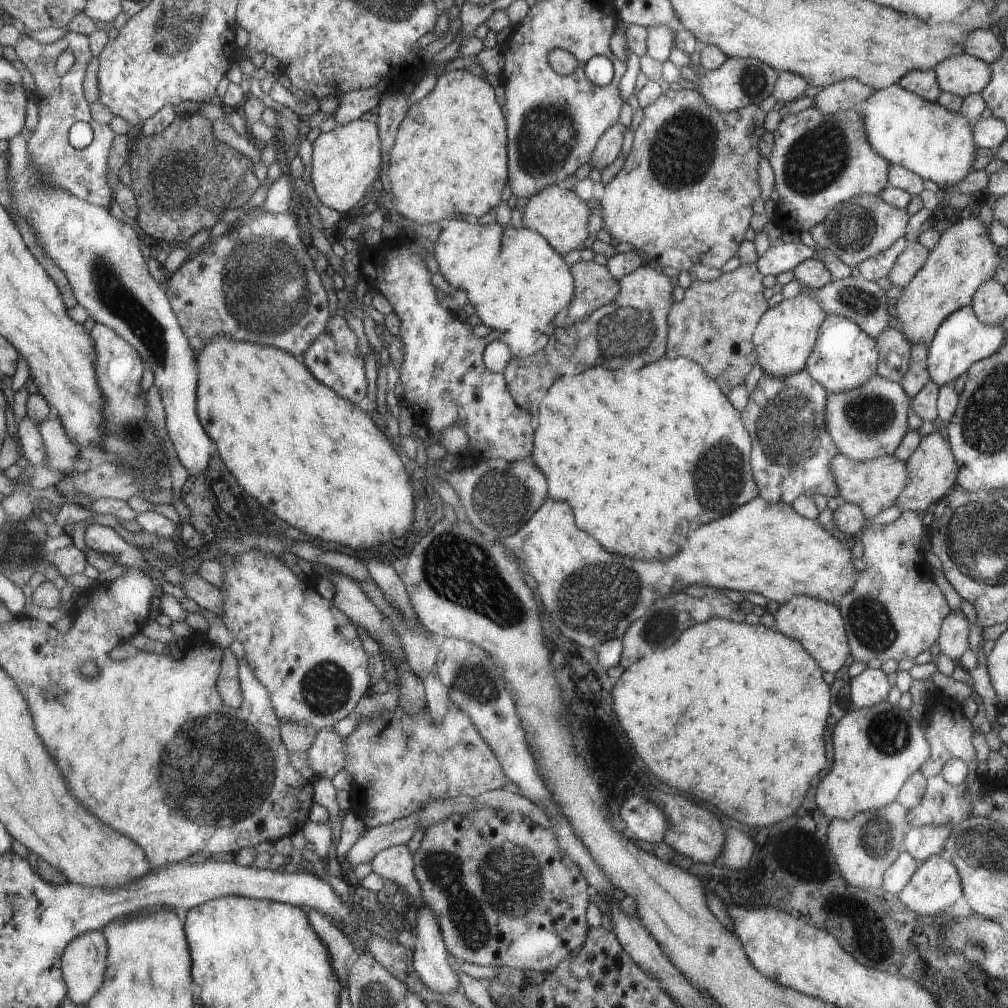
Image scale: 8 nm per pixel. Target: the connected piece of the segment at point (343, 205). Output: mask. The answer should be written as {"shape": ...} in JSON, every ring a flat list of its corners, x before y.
{"shape":[[357,119,349,124,337,124,332,131,320,134,313,146,310,176,318,198,322,204,339,212,353,210,365,196,367,186,378,178,381,152,377,128,373,126,371,119]]}

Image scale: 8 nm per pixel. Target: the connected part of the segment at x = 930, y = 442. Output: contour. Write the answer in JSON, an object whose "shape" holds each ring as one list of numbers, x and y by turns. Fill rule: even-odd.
{"shape":[[936,430,921,437,911,456,906,460,908,466,908,483,900,492,895,504,902,511,913,511,916,514,922,515,939,498,943,498,943,494,949,490,949,486,955,480,955,472,957,472,958,467,955,457,951,456,949,458,949,445,948,442,945,442,937,434]]}

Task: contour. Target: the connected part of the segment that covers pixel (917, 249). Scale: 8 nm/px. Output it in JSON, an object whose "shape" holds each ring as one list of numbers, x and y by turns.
{"shape":[[917,241,909,242,887,274,892,286,899,286,902,289,925,262,928,254,929,251]]}

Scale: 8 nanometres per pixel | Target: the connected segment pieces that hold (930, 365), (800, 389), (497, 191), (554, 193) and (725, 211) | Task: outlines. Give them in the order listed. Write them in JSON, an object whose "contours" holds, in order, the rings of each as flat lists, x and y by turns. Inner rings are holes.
{"contours":[[[970,305,958,308,945,318,936,331,935,338,928,344,926,369,928,377,938,388,951,384,960,374,978,360,986,359,1003,344,1003,330,999,325,986,325,973,312]],[[804,368,795,374,776,377,762,373,756,387,748,394,747,403,740,416,744,427,752,439,752,475,755,477,759,495,772,503,791,504,801,495,821,494,838,498,835,477,831,462,839,449,829,436,824,410,827,403,827,390,820,385]],[[452,69,441,73,436,80,433,89,423,98,417,102,409,102,408,109,405,116,401,119,398,129,394,134,394,143,390,148,389,153,389,169,388,179,390,181,391,192,393,193,394,209,399,216,404,216,409,220,413,220,417,224,431,224,431,222,445,222,452,215,463,214,463,216,475,216,479,218,486,212,489,212,491,208,495,209,497,202,501,200,501,190,505,186,505,178,507,178,507,156,505,156,505,118,504,114,501,114,502,108,497,106,495,102,495,94,493,94,493,88,489,86,489,83,485,78,473,75,467,69]],[[549,185,527,199,522,226,540,233,557,252,565,255,587,238,587,214,590,209,585,202,575,194,573,189]],[[671,89,662,92,659,98,642,108,643,118,633,132,631,148,614,178,604,186,604,193,600,200,602,214,602,228,612,237,613,243,628,242,639,252,643,252,657,264,667,270,678,272,688,270,692,264,703,264,709,268,721,268,739,248,743,240,743,232,747,230,749,218,751,218,751,204,759,196,759,184,757,184,757,142,765,134,764,118,765,112,759,109,759,105,747,105,738,111,728,113,719,112,703,100,703,97,694,89]]]}

